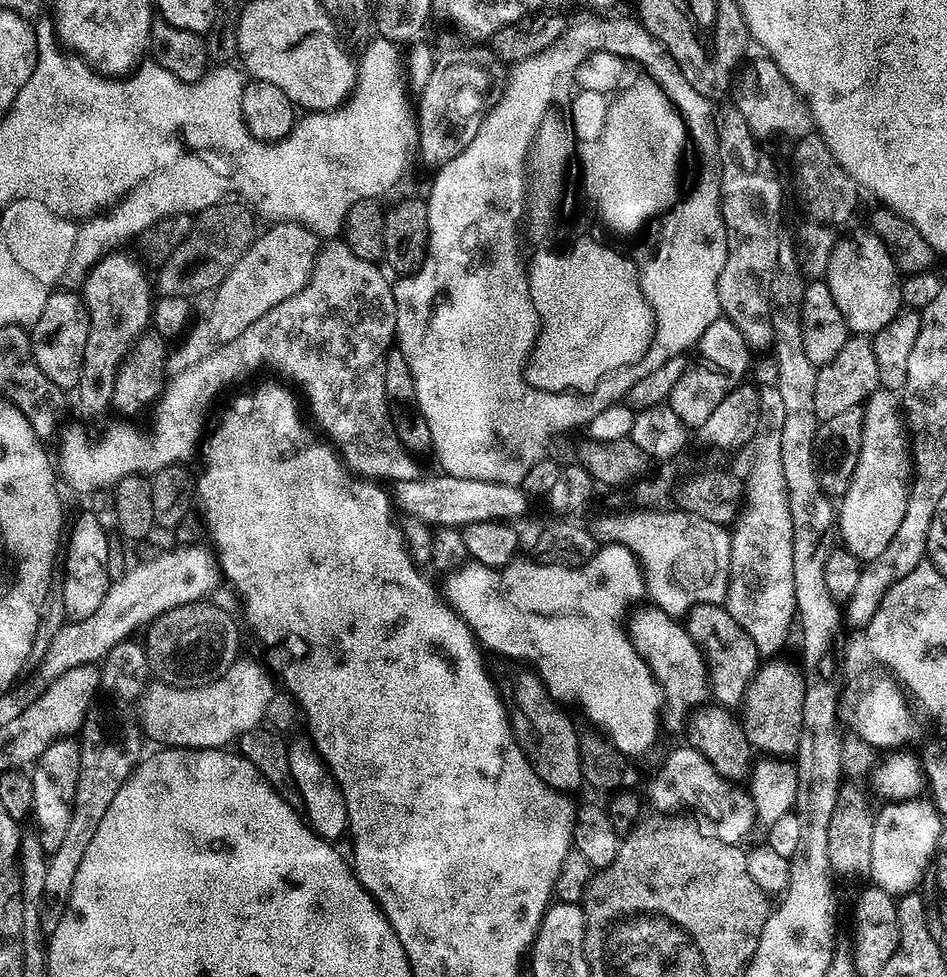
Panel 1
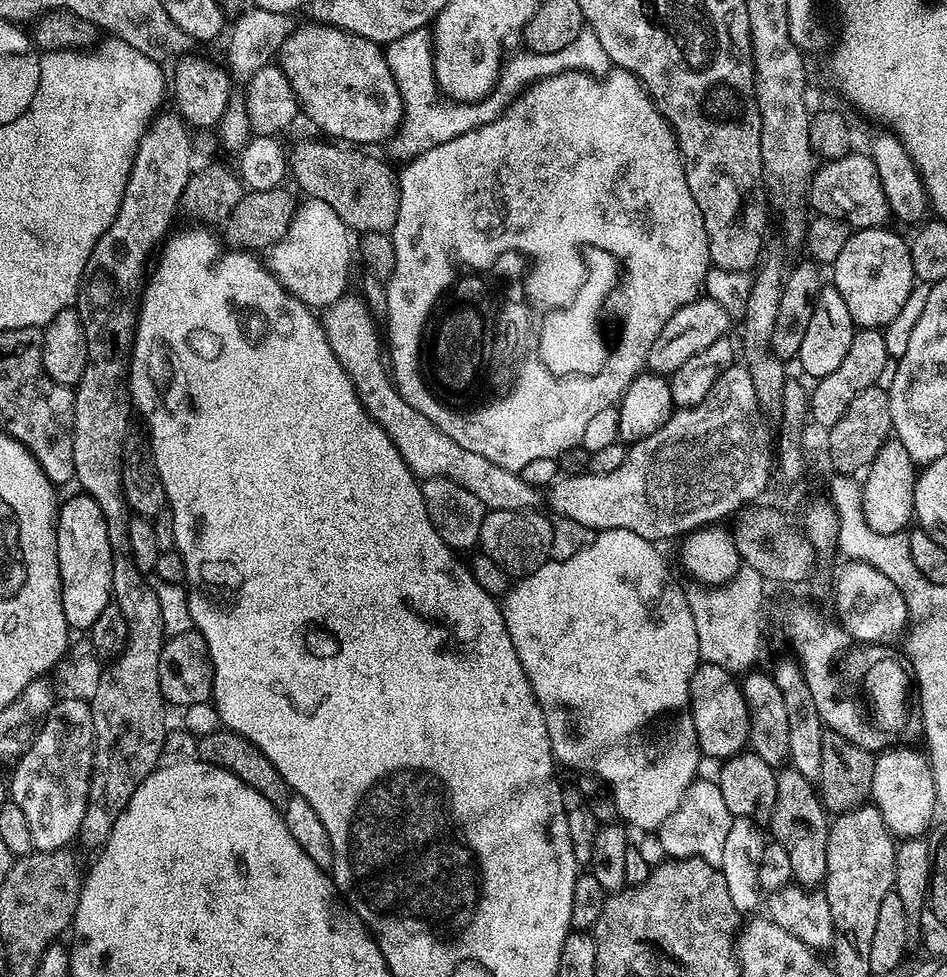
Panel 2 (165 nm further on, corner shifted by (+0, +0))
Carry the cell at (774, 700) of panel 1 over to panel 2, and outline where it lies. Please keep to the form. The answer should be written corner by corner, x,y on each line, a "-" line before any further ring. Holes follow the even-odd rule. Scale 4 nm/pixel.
784,766
776,773
776,801
770,813
771,820
771,839
782,844
790,854
795,879
804,886
819,885
826,874
830,816
813,781
806,779
796,767

